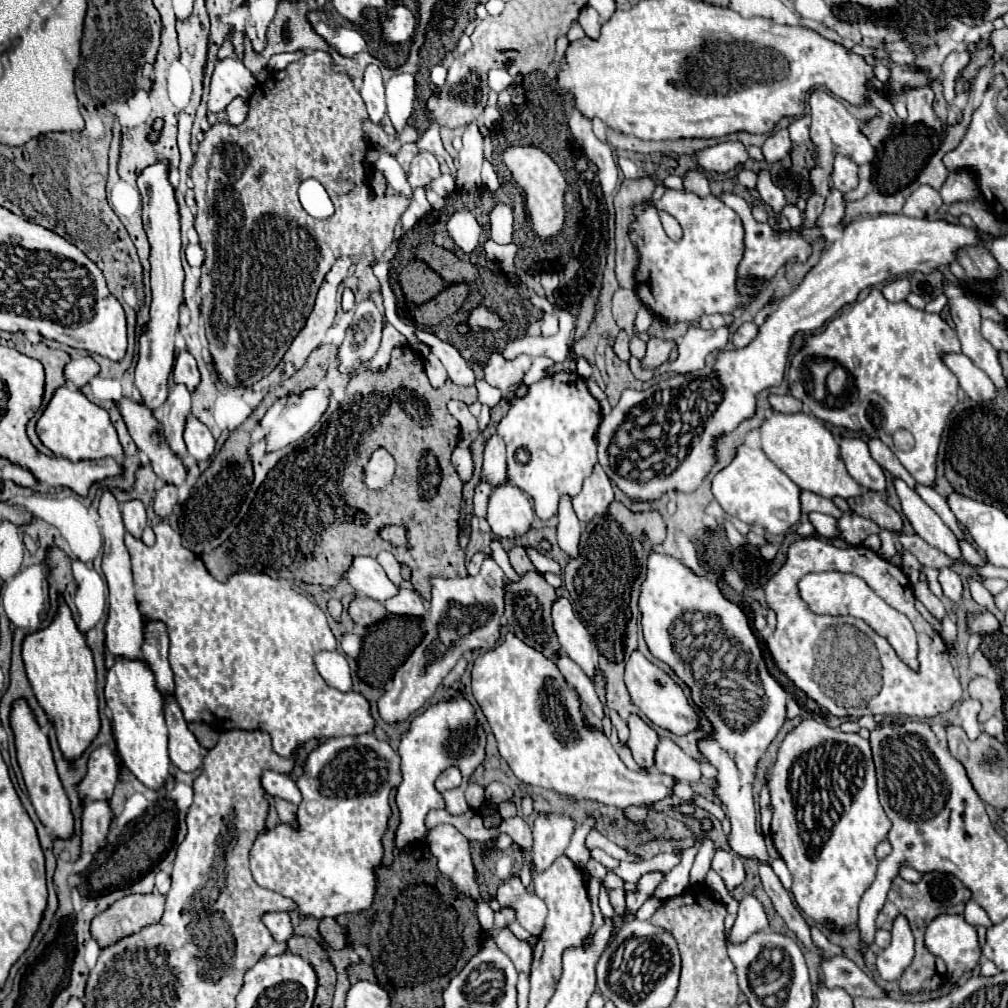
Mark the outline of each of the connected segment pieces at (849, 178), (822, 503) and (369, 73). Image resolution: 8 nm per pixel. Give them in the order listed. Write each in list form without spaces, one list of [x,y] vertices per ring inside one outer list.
[[[843,155],[835,157],[833,185],[841,193],[849,193],[851,189],[857,187],[857,165],[849,157],[843,157]]]
[[[801,491],[799,495],[799,501],[801,501],[801,509],[805,513],[811,513],[811,511],[821,511],[821,513],[827,513],[827,515],[833,515],[833,517],[841,517],[841,511],[833,505],[831,499],[825,499],[825,497],[819,497],[811,491]]]
[[[375,63],[367,65],[365,69],[363,83],[361,83],[361,97],[367,105],[369,119],[373,123],[381,123],[381,119],[385,117],[385,95],[383,95],[381,69]]]

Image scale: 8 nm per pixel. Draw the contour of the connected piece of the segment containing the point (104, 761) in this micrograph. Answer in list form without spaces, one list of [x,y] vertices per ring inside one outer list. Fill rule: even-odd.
[[[111,745],[97,747],[87,761],[85,777],[75,785],[77,793],[83,797],[83,805],[87,801],[107,801],[113,795],[113,787],[117,783],[119,761],[111,751]]]

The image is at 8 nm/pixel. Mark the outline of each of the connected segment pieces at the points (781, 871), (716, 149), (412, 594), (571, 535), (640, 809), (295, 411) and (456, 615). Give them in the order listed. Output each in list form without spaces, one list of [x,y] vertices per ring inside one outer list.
[[[781,858],[774,859],[770,863],[774,873],[779,877],[783,887],[790,891],[792,886],[792,876],[785,864],[785,862]]]
[[[723,141],[697,153],[697,163],[705,171],[727,173],[729,169],[747,161],[747,151],[739,141]]]
[[[399,587],[399,593],[395,597],[383,601],[383,607],[393,615],[415,615],[415,617],[425,615],[421,595],[407,587]]]
[[[561,497],[557,519],[559,519],[559,525],[557,525],[557,541],[559,541],[559,547],[565,553],[569,553],[571,557],[577,557],[581,523],[579,523],[575,511],[573,511],[571,497]]]
[[[631,805],[631,807],[627,807],[627,809],[623,809],[623,815],[631,821],[631,823],[639,823],[639,825],[643,825],[645,823],[645,819],[647,819],[647,807],[645,805]]]
[[[311,387],[311,389],[305,389],[303,393],[291,393],[287,397],[277,399],[259,423],[263,429],[267,429],[267,435],[265,435],[267,453],[279,451],[279,449],[287,447],[289,443],[295,443],[297,439],[305,437],[317,425],[317,421],[323,417],[327,407],[329,407],[329,393],[321,391],[319,387]]]
[[[485,557],[479,575],[465,579],[431,577],[431,609],[425,625],[423,641],[413,649],[407,661],[395,671],[393,681],[377,699],[379,715],[385,723],[403,723],[427,699],[433,697],[443,677],[453,669],[461,653],[471,649],[493,649],[499,641],[499,619],[503,615],[503,585],[505,575],[493,557]]]

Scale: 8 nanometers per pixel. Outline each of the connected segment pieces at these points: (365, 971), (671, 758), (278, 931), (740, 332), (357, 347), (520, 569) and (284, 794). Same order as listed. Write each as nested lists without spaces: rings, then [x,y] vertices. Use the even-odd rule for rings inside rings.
[[[353,963],[347,967],[347,977],[351,983],[359,981],[359,979],[367,979],[367,981],[375,981],[375,973],[373,973],[373,967],[371,965],[365,965],[365,963]]]
[[[671,739],[659,741],[657,751],[655,751],[655,769],[659,773],[665,773],[679,781],[689,781],[689,783],[695,783],[701,777],[697,759],[683,753],[681,747],[675,745]]]
[[[263,913],[261,921],[267,925],[271,937],[277,943],[283,943],[293,935],[293,927],[291,927],[291,921],[289,921],[287,913]]]
[[[753,321],[743,323],[743,325],[735,331],[735,335],[733,335],[733,343],[735,343],[737,347],[745,347],[745,345],[749,345],[749,343],[753,341],[753,337],[755,337],[757,331],[759,331],[759,327],[757,327]]]
[[[371,299],[357,303],[353,309],[353,323],[339,347],[339,371],[355,375],[379,349],[383,327],[383,313]]]
[[[511,547],[511,549],[507,551],[507,555],[509,555],[509,561],[511,561],[511,565],[513,565],[513,569],[515,569],[517,573],[525,573],[525,571],[535,569],[533,563],[529,561],[529,557],[527,557],[527,553],[525,553],[523,547]]]
[[[275,771],[263,773],[261,785],[263,785],[265,793],[269,793],[271,797],[281,797],[281,799],[287,799],[287,801],[291,801],[295,805],[301,801],[301,793],[299,793],[295,781],[291,781],[283,773],[275,773]]]

